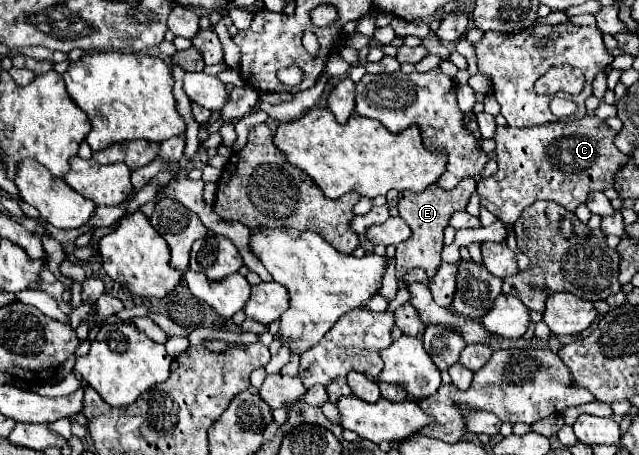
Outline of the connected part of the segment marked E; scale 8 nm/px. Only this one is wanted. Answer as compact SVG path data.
M463 179L455 189L439 189L435 183L429 185L425 191L421 193L399 193L399 215L405 219L405 223L411 227L411 237L407 241L403 241L397 247L397 279L401 281L401 275L407 269L413 267L423 267L429 275L429 279L435 275L439 263L441 263L441 249L443 249L443 231L449 225L449 219L455 211L463 211L471 199L475 191L475 179Z

